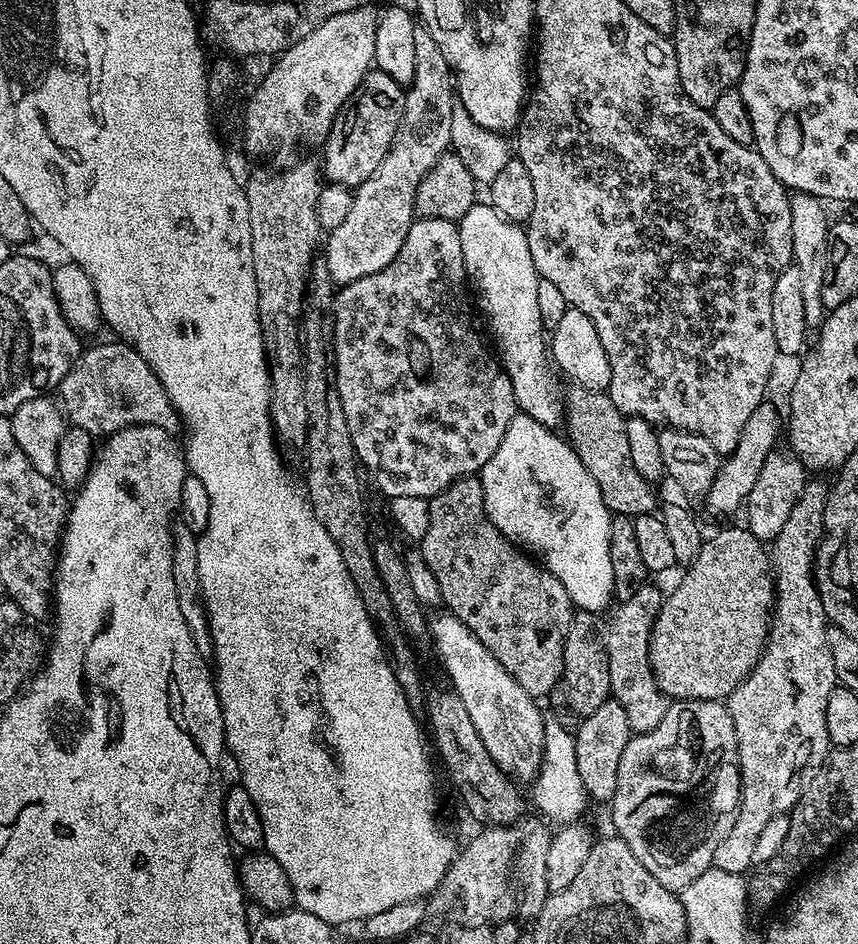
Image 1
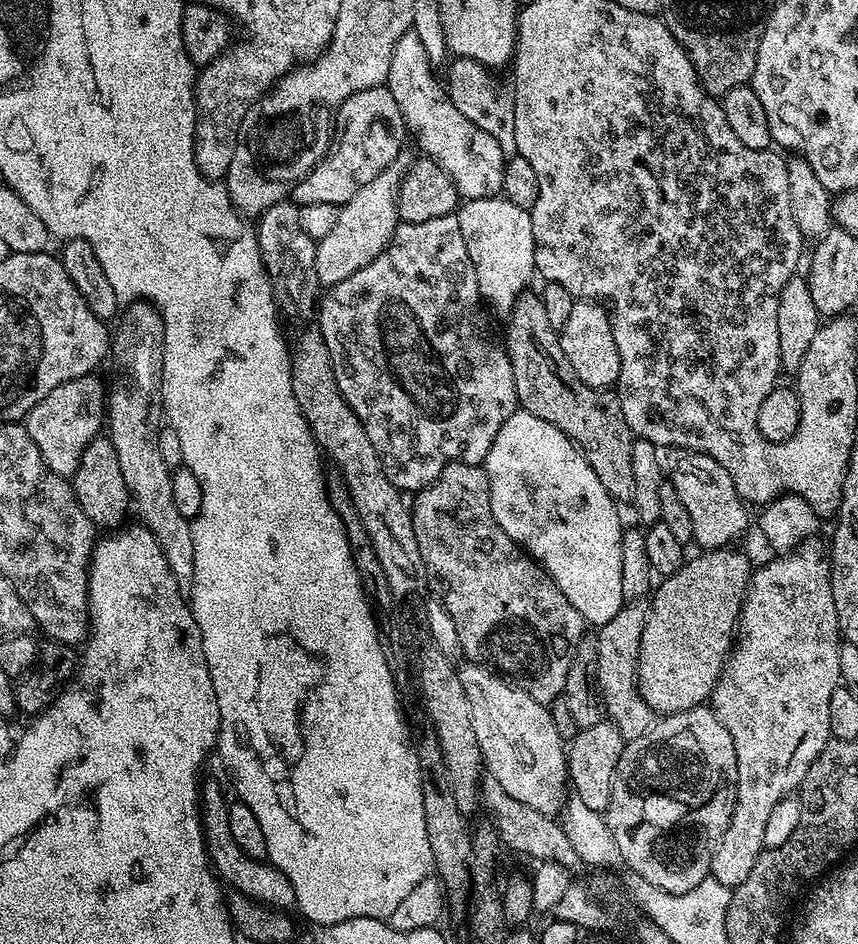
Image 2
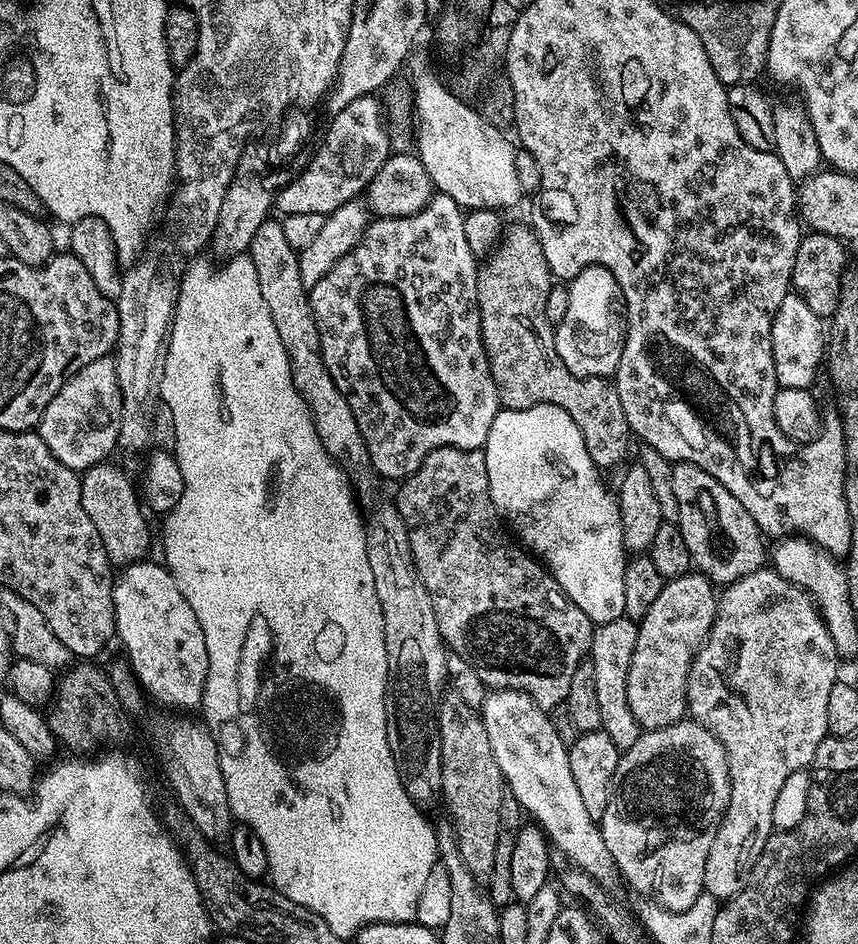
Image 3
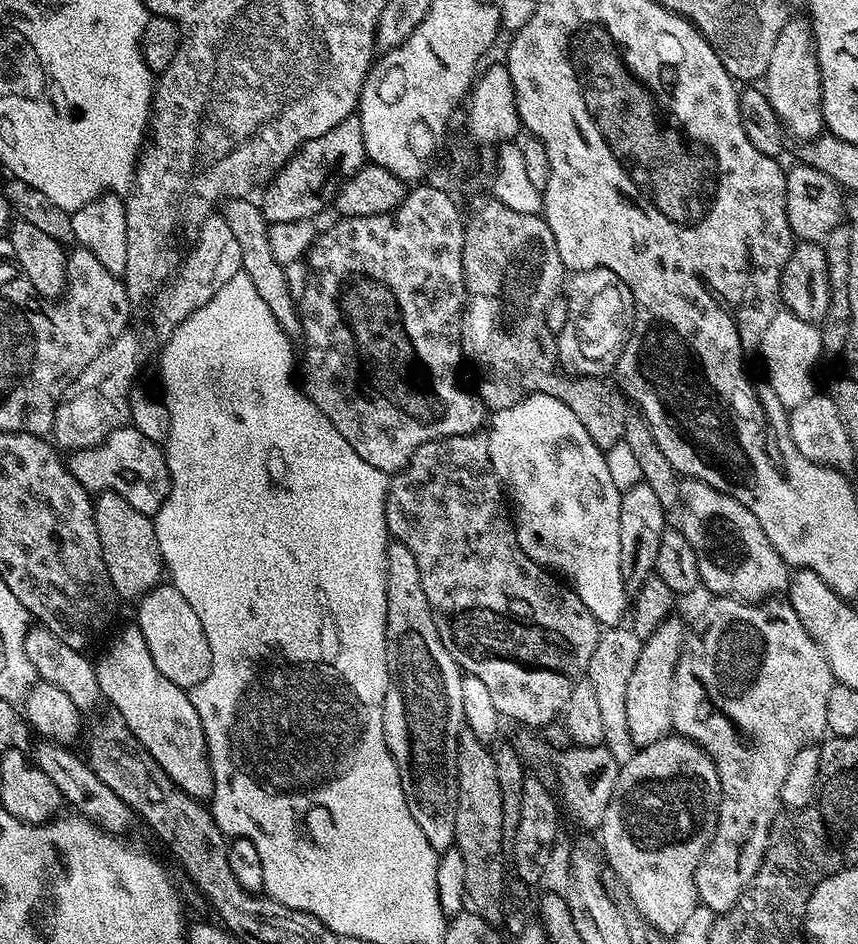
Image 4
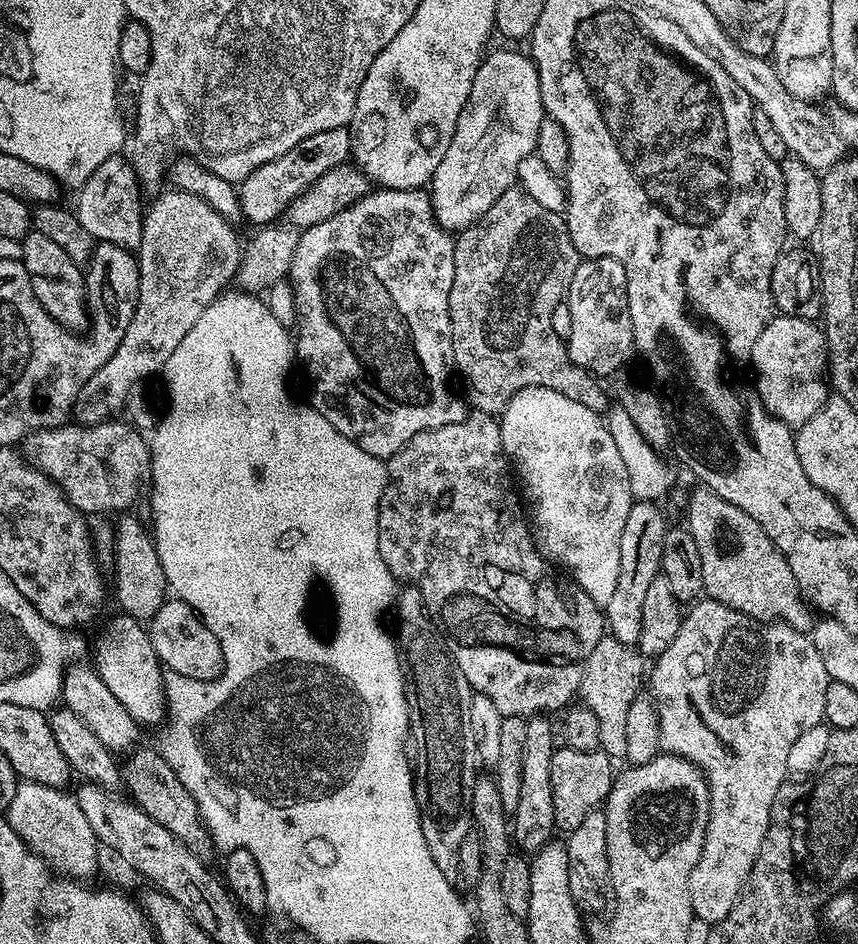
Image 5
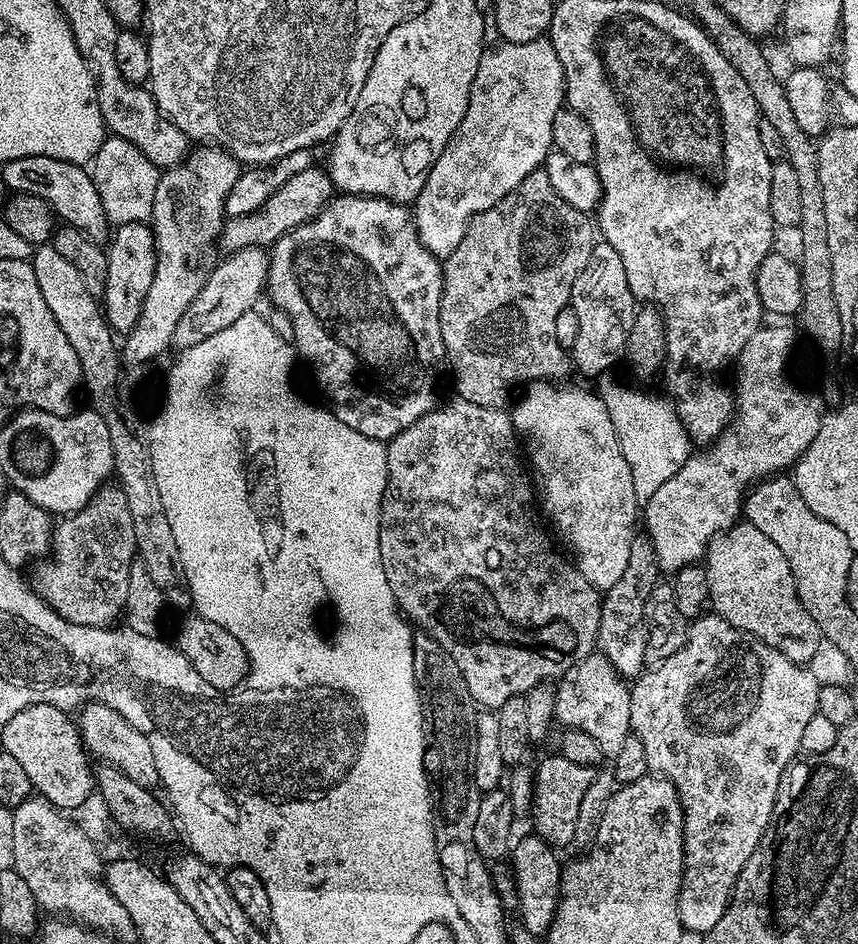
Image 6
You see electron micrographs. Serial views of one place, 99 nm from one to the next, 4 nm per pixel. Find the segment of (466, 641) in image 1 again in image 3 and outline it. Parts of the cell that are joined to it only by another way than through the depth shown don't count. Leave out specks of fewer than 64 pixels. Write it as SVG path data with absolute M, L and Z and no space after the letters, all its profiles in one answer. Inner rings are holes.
M509 688L489 691L487 695L485 695L484 701L480 703L478 711L480 713L480 717L482 718L482 722L486 726L486 734L490 737L490 750L494 750L494 762L498 762L498 770L504 776L504 783L506 785L507 791L512 792L514 798L520 804L520 807L525 813L527 813L529 817L532 815L533 818L537 820L533 821L535 821L535 823L542 829L545 837L547 837L547 839L550 841L551 847L555 849L555 851L557 848L557 850L560 851L562 855L569 856L569 858L572 859L569 861L571 861L575 867L586 870L586 874L593 876L598 883L605 886L612 886L612 883L614 883L615 880L618 880L616 866L612 863L612 855L610 854L610 850L606 850L606 842L600 833L599 823L590 818L590 814L586 810L586 806L582 803L582 797L578 790L578 786L574 782L574 774L570 774L570 758L568 757L569 745L566 743L566 740L564 744L563 738L560 737L559 730L556 729L555 722L552 721L550 717L548 717L551 715L549 715L545 709L538 707L532 696L528 696L525 694L525 692L515 692Z

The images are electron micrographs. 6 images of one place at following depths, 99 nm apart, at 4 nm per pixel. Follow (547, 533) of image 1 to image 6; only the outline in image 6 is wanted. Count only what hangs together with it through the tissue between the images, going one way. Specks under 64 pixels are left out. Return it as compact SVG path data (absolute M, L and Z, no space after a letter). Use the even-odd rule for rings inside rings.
M532 382L527 385L523 389L524 392L524 397L521 398L520 401L517 402L516 404L516 409L511 409L510 415L512 417L512 423L516 425L516 431L518 433L519 439L522 441L523 447L526 449L526 456L527 459L530 461L532 459L532 464L534 467L536 467L536 476L534 472L534 484L535 487L538 489L538 500L540 503L540 500L542 503L544 503L544 512L546 515L549 516L550 519L552 519L552 524L551 527L555 529L554 527L557 528L558 531L561 532L562 535L565 536L566 539L568 539L568 544L570 547L573 548L574 551L577 552L577 556L574 556L574 563L577 568L579 568L580 573L585 576L587 580L591 584L595 586L597 590L606 590L610 586L614 586L614 582L618 582L618 578L622 578L622 574L626 571L626 566L630 562L630 550L632 549L632 537L634 535L634 529L632 527L635 526L637 527L638 524L638 501L636 499L636 495L634 494L634 480L632 478L632 475L630 474L630 466L626 462L626 458L622 454L622 450L620 449L620 443L618 442L616 435L614 434L614 428L612 426L612 423L610 422L610 416L608 414L608 411L606 410L606 406L600 401L599 395L595 391L592 392L587 392L586 389L584 388L560 388L564 387L561 386L559 383L556 382Z

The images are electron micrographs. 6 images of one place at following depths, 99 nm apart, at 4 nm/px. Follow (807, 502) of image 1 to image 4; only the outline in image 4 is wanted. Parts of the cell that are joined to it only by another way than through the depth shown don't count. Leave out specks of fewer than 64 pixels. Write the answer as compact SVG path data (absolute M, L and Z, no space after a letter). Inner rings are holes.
M716 596L701 610L700 617L693 624L690 624L690 631L684 641L684 649L680 652L680 657L676 663L676 673L674 674L672 726L679 735L702 746L712 756L720 779L720 813L716 823L716 832L712 835L712 841L708 843L708 848L704 852L703 858L698 862L698 870L694 874L694 882L698 890L698 901L711 912L717 914L728 912L738 902L738 898L742 898L742 894L748 889L748 884L754 878L768 845L768 835L772 829L772 823L774 823L782 808L780 802L782 782L786 779L786 770L790 770L790 762L794 762L794 754L798 754L800 748L813 747L828 732L826 697L830 694L833 683L832 671L822 654L822 650L816 645L814 638L806 630L806 626L802 626L798 614L794 614L794 610L787 599L769 598L756 603L737 600L731 596ZM704 700L708 703L710 711L721 712L732 724L696 724L696 708L702 707Z

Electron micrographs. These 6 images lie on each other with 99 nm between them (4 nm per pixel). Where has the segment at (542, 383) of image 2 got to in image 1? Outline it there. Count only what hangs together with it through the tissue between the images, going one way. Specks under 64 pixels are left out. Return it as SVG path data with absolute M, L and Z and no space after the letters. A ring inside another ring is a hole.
M579 386L566 392L566 431L572 449L582 458L582 466L590 470L606 506L617 516L637 517L656 512L656 492L653 485L638 470L630 458L630 442L626 442L626 417L614 406L607 392L595 392Z

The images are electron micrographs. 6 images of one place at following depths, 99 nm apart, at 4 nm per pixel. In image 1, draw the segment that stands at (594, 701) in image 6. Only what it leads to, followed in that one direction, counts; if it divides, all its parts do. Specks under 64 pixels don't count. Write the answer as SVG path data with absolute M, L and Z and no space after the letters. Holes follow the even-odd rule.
M646 582L631 598L619 601L615 605L616 613L612 621L607 621L608 637L606 638L606 654L610 662L611 699L617 700L626 713L626 722L630 722L630 730L634 734L649 732L666 718L670 698L660 689L650 666L650 634L654 622L658 618L658 610L664 604L665 593L659 592Z

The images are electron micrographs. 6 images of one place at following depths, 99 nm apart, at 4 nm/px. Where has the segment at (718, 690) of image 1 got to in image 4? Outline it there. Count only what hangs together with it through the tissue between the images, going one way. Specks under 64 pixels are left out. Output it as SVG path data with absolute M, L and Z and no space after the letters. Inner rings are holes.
M668 616L660 623L658 630L654 630L654 634L643 637L638 663L634 665L634 674L630 674L630 683L626 685L626 723L630 729L630 738L634 738L637 748L650 746L673 731L674 674L686 639L686 624L677 616Z

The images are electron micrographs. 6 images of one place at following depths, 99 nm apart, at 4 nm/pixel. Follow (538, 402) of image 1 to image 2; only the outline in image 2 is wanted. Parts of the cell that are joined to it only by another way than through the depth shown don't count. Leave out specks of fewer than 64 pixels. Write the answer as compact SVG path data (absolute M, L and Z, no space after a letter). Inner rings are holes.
M499 194L477 200L465 199L455 215L458 226L462 226L466 254L470 254L470 262L474 262L481 301L489 309L497 308L501 314L511 312L516 299L524 295L536 272L536 243L531 211L514 206L514 202Z

